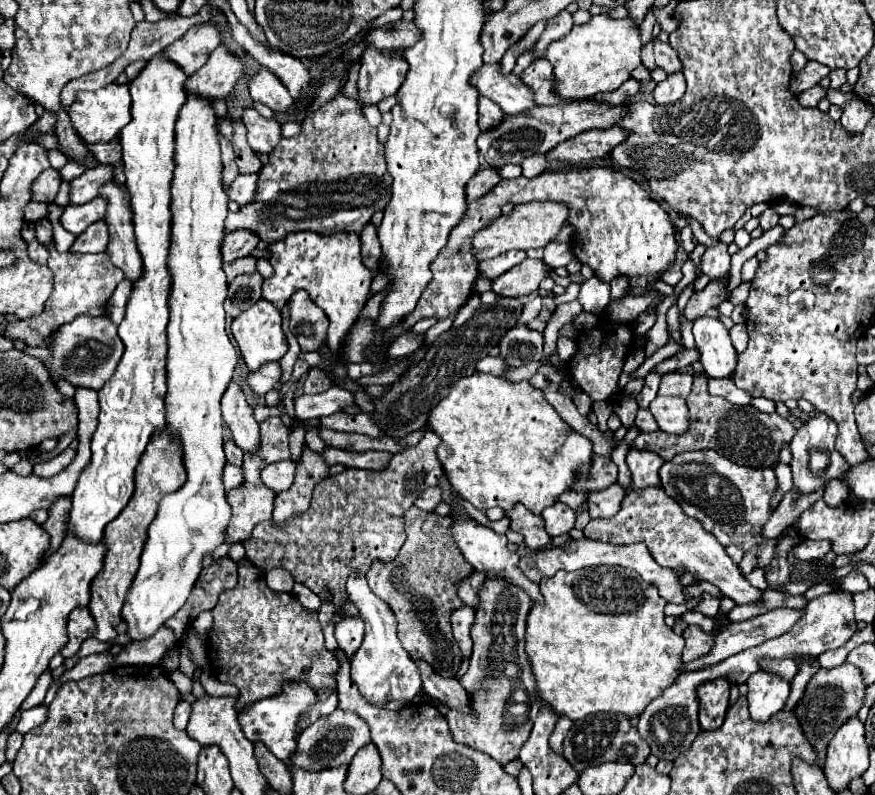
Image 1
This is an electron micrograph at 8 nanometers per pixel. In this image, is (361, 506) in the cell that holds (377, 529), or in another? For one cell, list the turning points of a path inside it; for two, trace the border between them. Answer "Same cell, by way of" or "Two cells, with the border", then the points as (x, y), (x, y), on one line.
Same cell, by way of (365, 520)

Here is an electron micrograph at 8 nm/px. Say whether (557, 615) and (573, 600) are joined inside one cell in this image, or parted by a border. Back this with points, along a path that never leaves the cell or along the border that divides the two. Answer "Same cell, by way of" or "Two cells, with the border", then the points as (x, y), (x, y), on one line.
Same cell, by way of (565, 609)

